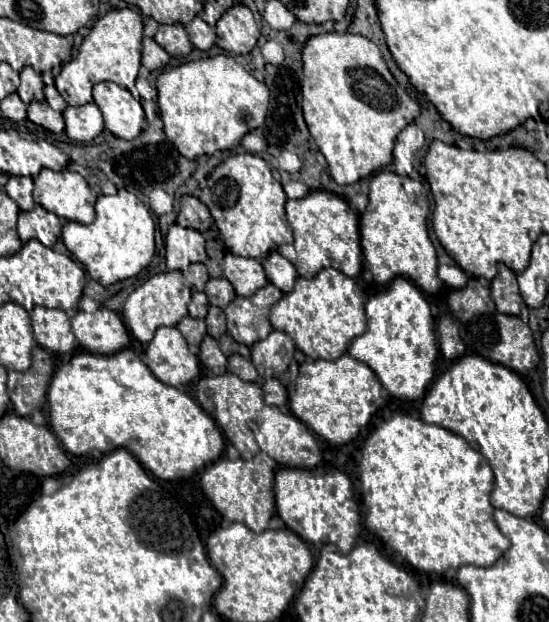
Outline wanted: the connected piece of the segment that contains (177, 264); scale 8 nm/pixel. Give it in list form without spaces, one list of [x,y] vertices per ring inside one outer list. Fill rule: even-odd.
[[[172,225],[166,235],[166,267],[168,271],[184,271],[192,263],[204,263],[206,255],[205,238],[200,231]]]

